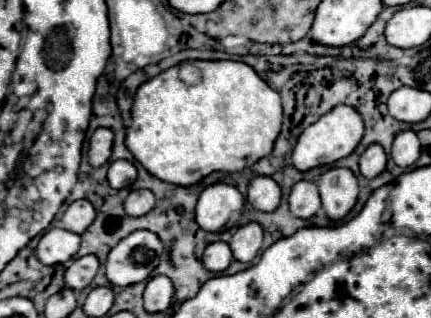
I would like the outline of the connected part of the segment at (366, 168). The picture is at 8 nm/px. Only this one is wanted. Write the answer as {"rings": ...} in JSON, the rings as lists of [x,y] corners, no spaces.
{"rings":[[[370,145],[362,157],[360,157],[360,173],[366,179],[374,179],[386,169],[386,153],[380,149],[380,145]]]}

